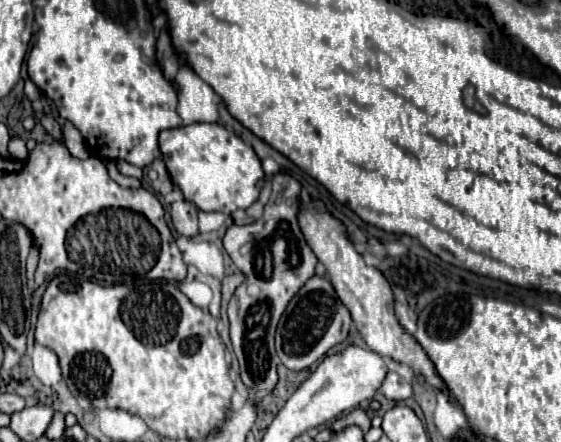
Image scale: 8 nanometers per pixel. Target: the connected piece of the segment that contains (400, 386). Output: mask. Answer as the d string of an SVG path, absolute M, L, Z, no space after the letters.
M388 372L386 378L384 378L384 382L382 382L382 386L380 386L380 394L386 396L388 400L398 402L398 400L410 398L410 396L412 396L412 388L410 388L410 384L408 384L404 378L400 378L396 372Z

